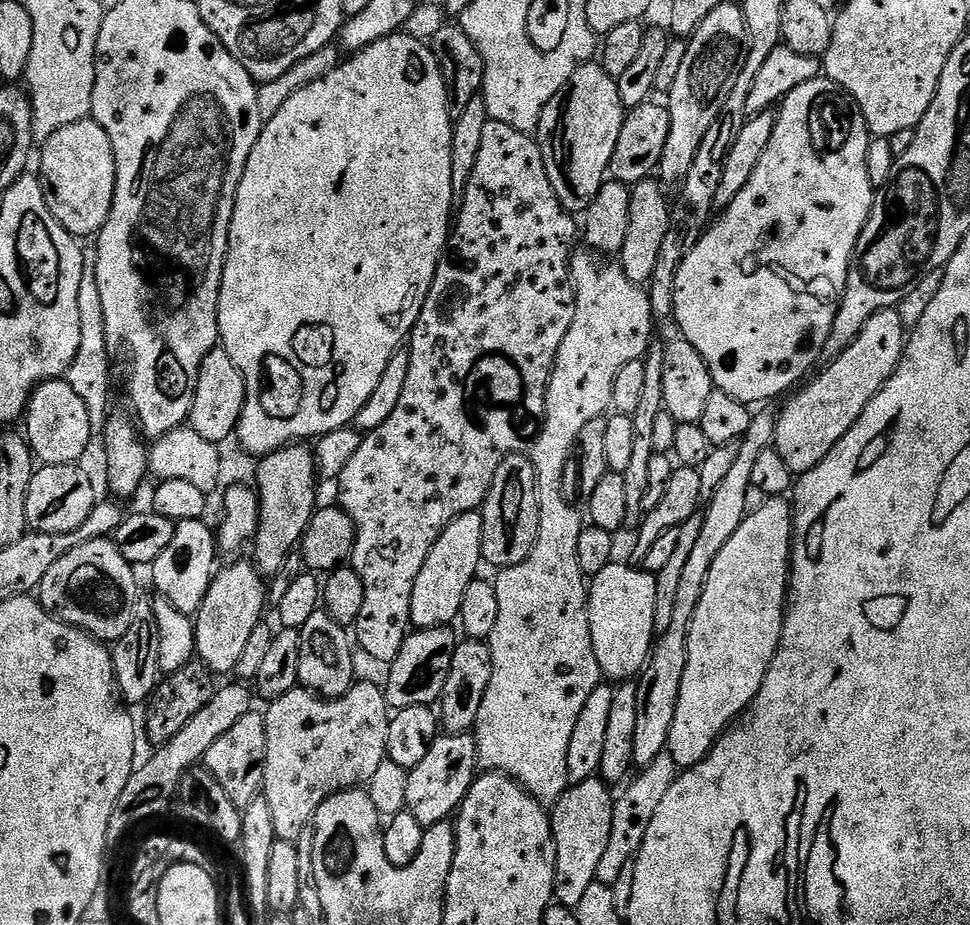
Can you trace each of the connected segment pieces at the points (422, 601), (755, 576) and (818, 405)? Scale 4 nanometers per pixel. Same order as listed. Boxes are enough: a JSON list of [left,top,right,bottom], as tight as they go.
[[410,511,482,628],[667,498,794,769],[774,308,906,474]]

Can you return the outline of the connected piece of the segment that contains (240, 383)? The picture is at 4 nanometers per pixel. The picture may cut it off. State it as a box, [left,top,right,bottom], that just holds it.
[186,346,246,446]

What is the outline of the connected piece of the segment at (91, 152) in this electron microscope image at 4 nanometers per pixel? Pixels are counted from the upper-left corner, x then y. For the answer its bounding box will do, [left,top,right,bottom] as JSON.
[39,118,116,237]

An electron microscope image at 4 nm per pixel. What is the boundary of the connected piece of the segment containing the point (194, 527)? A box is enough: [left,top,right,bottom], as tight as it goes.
[150,519,218,617]

